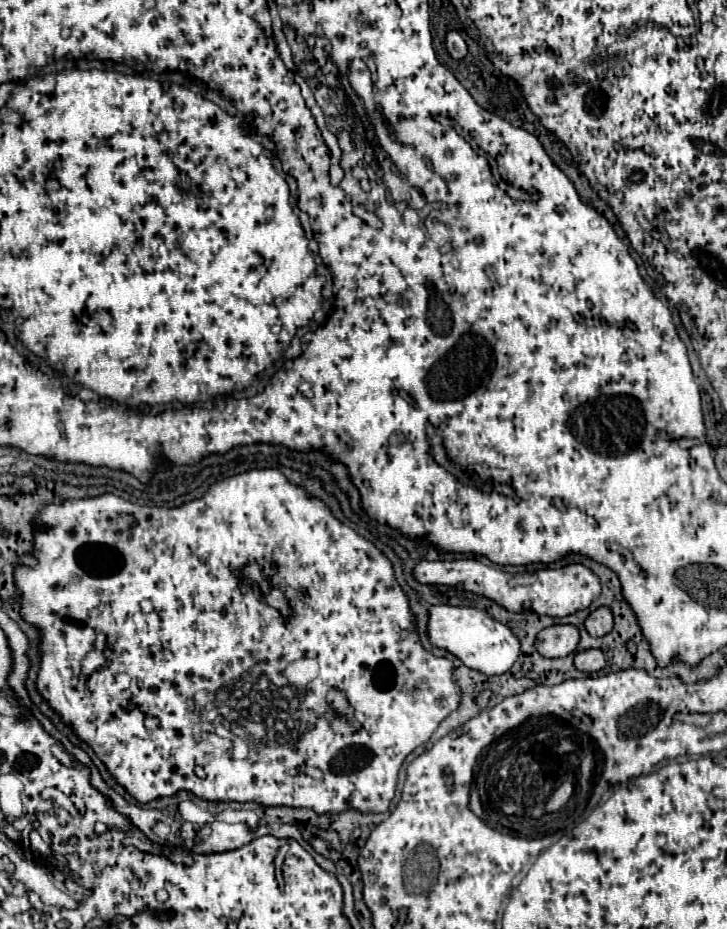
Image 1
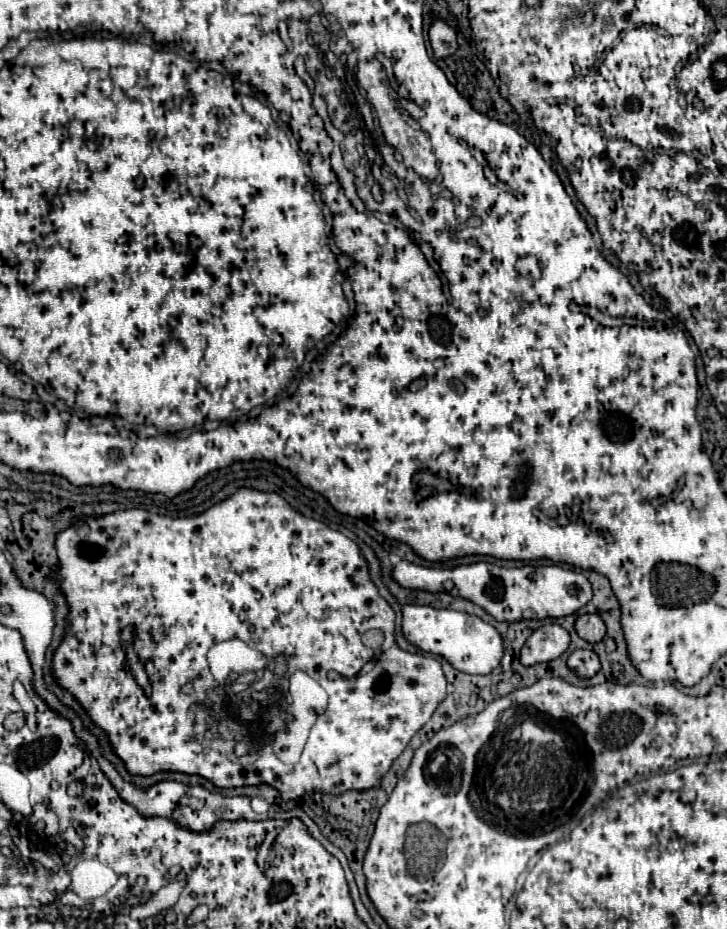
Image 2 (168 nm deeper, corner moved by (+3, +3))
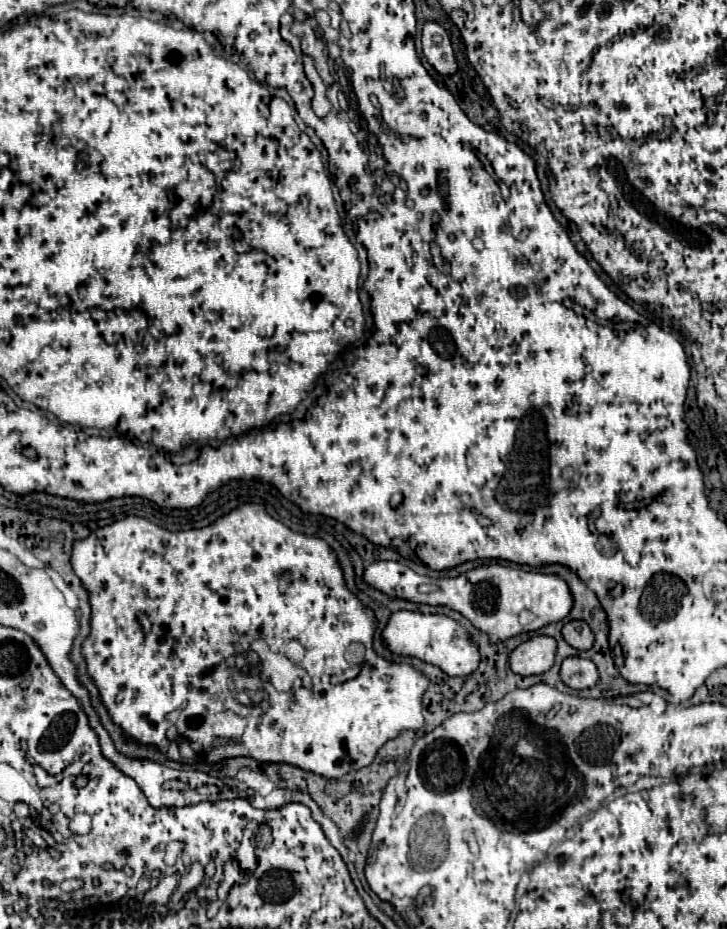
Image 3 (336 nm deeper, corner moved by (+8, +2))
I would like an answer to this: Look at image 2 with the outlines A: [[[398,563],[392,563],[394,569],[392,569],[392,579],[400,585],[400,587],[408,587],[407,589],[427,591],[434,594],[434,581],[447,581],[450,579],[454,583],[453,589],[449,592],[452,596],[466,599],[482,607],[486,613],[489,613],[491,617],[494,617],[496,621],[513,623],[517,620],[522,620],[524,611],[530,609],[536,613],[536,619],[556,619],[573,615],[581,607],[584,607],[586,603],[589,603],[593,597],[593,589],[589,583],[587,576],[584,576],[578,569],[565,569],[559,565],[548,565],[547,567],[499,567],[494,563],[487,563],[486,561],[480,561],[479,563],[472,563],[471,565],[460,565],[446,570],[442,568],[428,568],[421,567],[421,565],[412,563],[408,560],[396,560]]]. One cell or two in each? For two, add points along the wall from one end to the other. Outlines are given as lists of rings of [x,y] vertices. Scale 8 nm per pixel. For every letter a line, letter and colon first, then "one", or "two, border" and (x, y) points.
A: one

